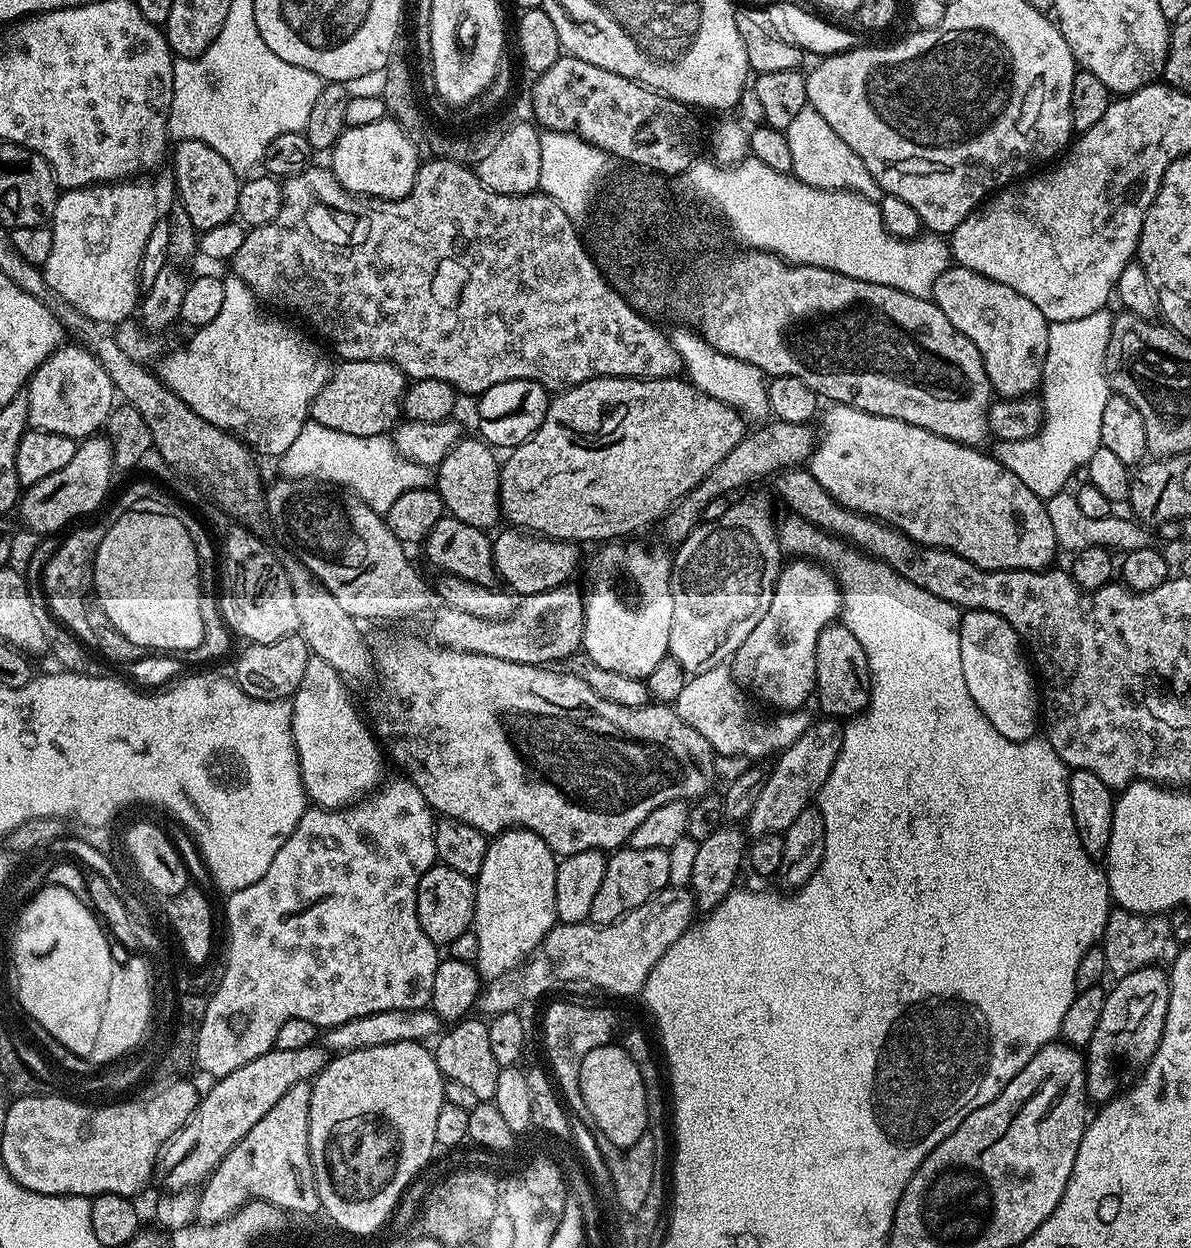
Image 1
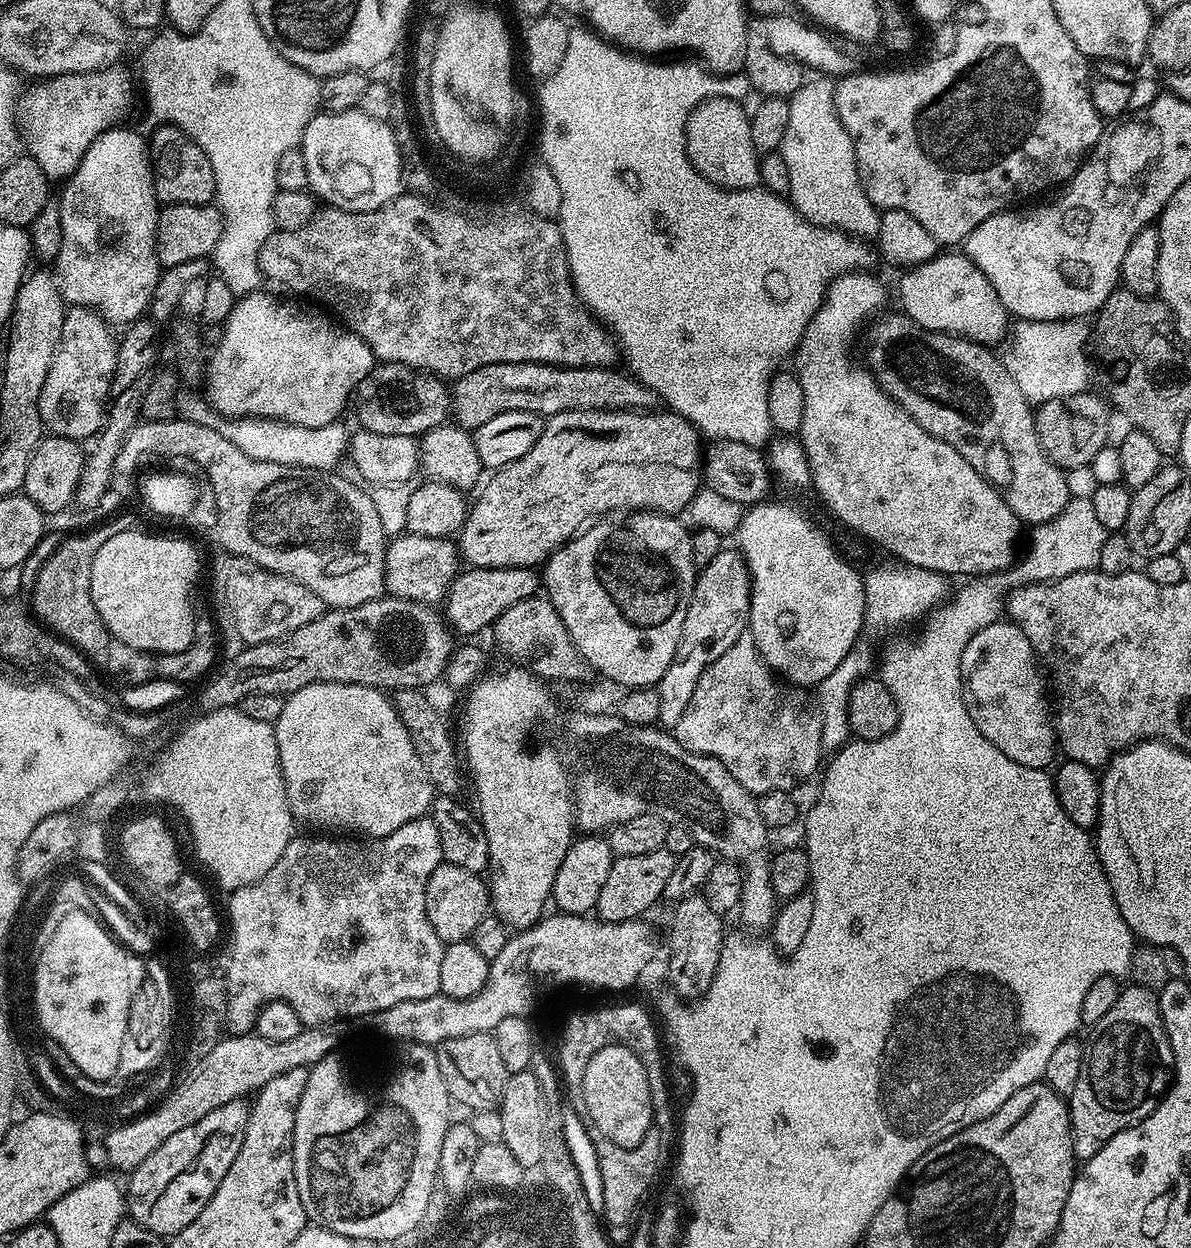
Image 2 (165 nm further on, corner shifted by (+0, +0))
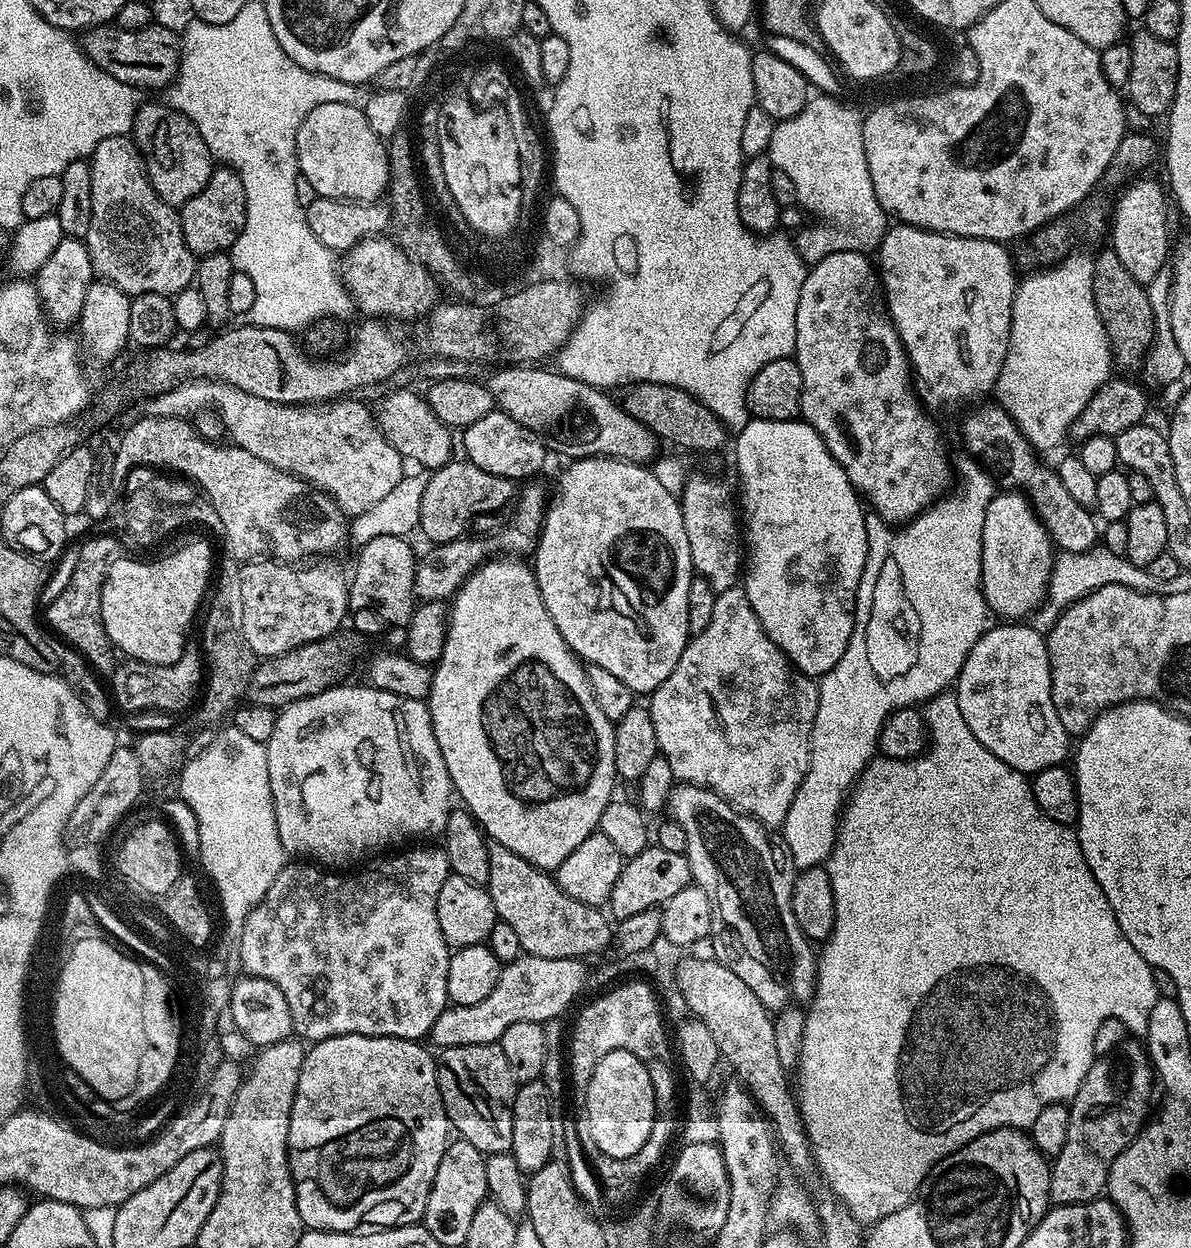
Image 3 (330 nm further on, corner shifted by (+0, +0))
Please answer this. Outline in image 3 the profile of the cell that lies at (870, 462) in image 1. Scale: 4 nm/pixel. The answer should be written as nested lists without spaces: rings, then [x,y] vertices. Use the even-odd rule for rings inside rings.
[[[839,252],[838,254],[830,254],[830,258],[822,258],[822,262],[811,265],[811,267],[808,268],[806,278],[802,282],[802,294],[798,298],[798,314],[796,315],[796,351],[794,353],[794,359],[796,365],[798,366],[798,370],[802,374],[802,406],[800,407],[800,416],[802,417],[804,423],[809,424],[809,426],[813,428],[813,430],[816,431],[816,433],[822,438],[822,442],[826,442],[826,448],[830,450],[830,454],[834,460],[838,462],[838,466],[842,466],[842,470],[846,470],[846,478],[850,478],[850,482],[855,486],[857,493],[859,493],[861,497],[866,498],[866,500],[868,496],[869,501],[867,500],[867,503],[870,505],[870,508],[870,503],[872,503],[871,511],[875,513],[875,515],[881,516],[881,518],[889,525],[899,526],[901,524],[908,523],[909,520],[912,520],[915,516],[920,515],[925,508],[928,508],[932,504],[936,503],[941,496],[945,495],[945,493],[949,491],[950,485],[948,485],[948,483],[950,483],[951,480],[953,483],[954,468],[953,465],[952,468],[950,465],[948,465],[948,452],[946,449],[944,449],[943,442],[940,441],[940,432],[938,429],[936,429],[935,422],[928,417],[931,415],[929,415],[924,405],[920,402],[920,397],[914,387],[914,373],[909,365],[908,356],[904,352],[904,347],[900,341],[900,336],[898,333],[896,333],[896,328],[892,325],[892,318],[888,314],[888,305],[884,299],[880,277],[878,275],[877,269],[874,267],[873,261],[871,264],[871,262],[868,260],[871,259],[869,259],[869,257],[862,252]]]

